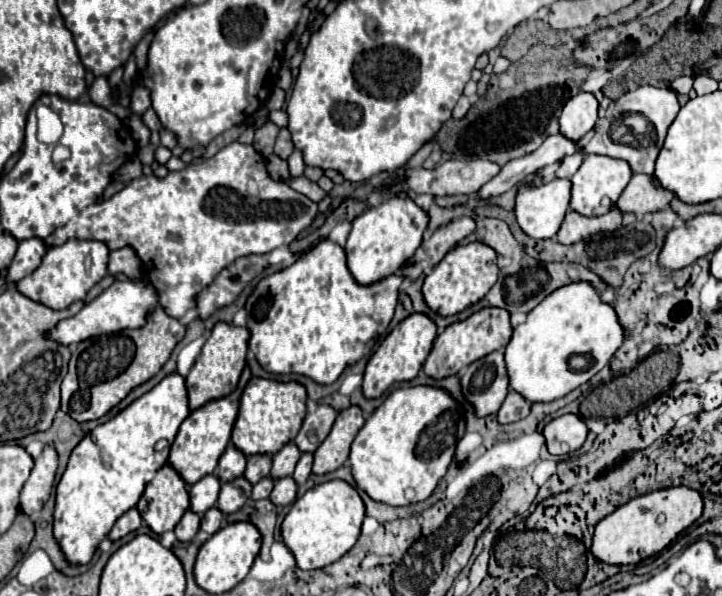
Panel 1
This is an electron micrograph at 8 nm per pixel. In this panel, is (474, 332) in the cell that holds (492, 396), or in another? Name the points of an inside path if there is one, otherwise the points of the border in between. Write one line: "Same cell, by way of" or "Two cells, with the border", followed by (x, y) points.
Two cells, with the border (458, 375), (472, 362), (484, 358), (490, 352), (503, 349)

